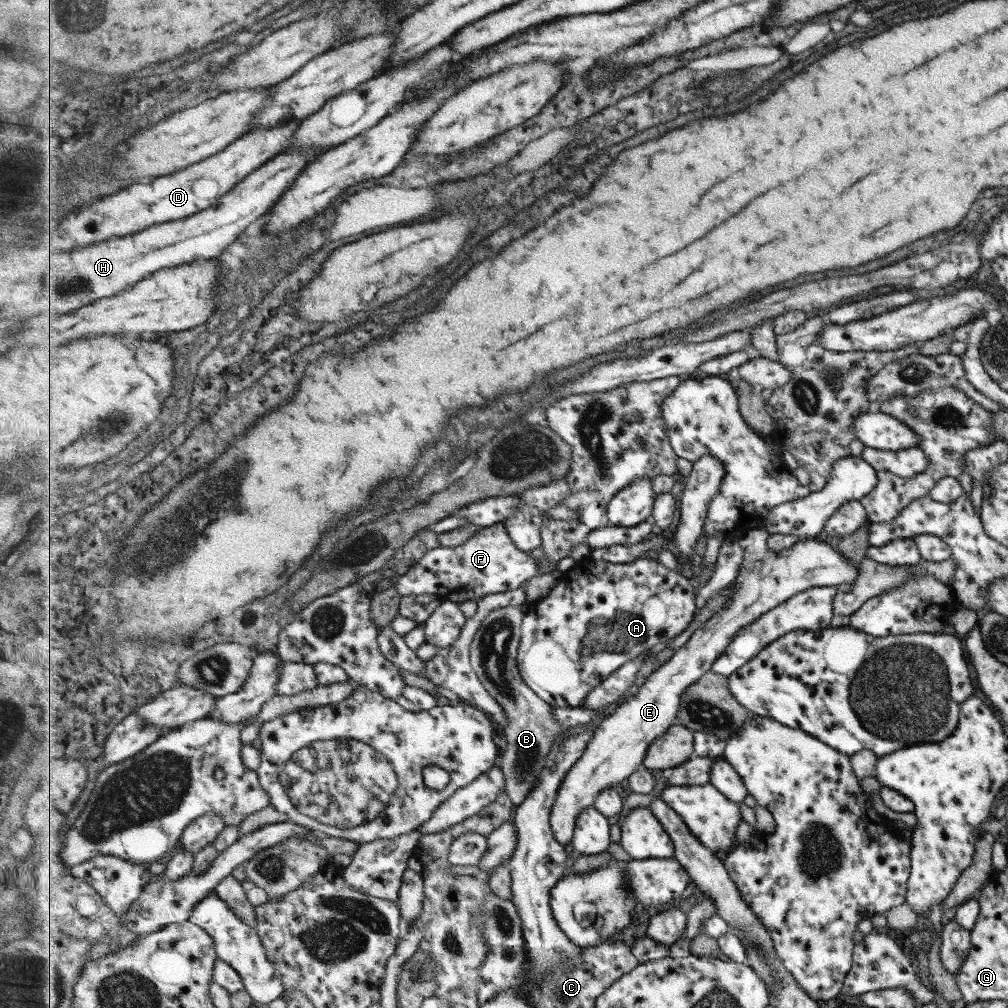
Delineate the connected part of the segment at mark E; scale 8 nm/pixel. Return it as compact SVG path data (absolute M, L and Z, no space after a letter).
M762 526L748 530L738 535L739 542L745 552L745 561L737 579L737 588L731 596L731 600L725 604L725 608L717 610L711 620L707 620L702 629L698 629L689 640L686 646L681 647L673 655L673 658L663 664L657 672L647 678L647 682L639 687L637 694L631 696L622 704L618 703L612 716L602 717L598 721L598 730L595 732L589 746L587 746L582 759L575 764L574 768L567 774L559 790L558 798L555 801L550 823L554 829L554 837L561 843L572 844L575 829L578 826L579 815L584 810L593 807L595 799L599 798L607 787L624 786L632 775L641 770L647 751L650 750L651 744L660 736L666 734L675 724L677 724L679 709L682 706L683 695L687 688L699 682L707 672L711 671L719 657L725 653L726 648L730 647L731 642L738 636L745 626L759 622L761 618L768 617L769 612L776 606L793 598L799 593L805 592L811 587L837 586L837 584L853 583L859 571L860 564L848 562L846 557L831 544L830 541L821 542L813 538L801 540L791 548L781 554L769 551L768 539L772 535Z

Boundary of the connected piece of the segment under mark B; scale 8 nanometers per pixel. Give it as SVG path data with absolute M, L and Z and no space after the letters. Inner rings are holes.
M506 606L491 612L478 630L470 650L474 672L507 711L509 724L501 730L503 747L499 768L505 774L506 790L516 806L535 790L543 768L547 766L547 755L551 754L551 747L559 740L576 734L579 729L565 728L559 724L555 718L555 708L543 700L522 677L518 659L526 613L519 606Z

